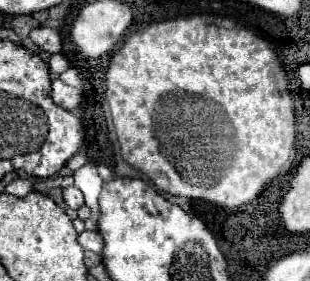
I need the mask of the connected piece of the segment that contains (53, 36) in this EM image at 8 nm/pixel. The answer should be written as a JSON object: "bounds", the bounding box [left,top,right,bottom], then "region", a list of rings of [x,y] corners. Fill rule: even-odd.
{"bounds":[30,28,62,54],"region":[[[36,28],[30,32],[30,38],[38,48],[42,48],[48,54],[58,54],[62,48],[60,34],[54,28]]]}

